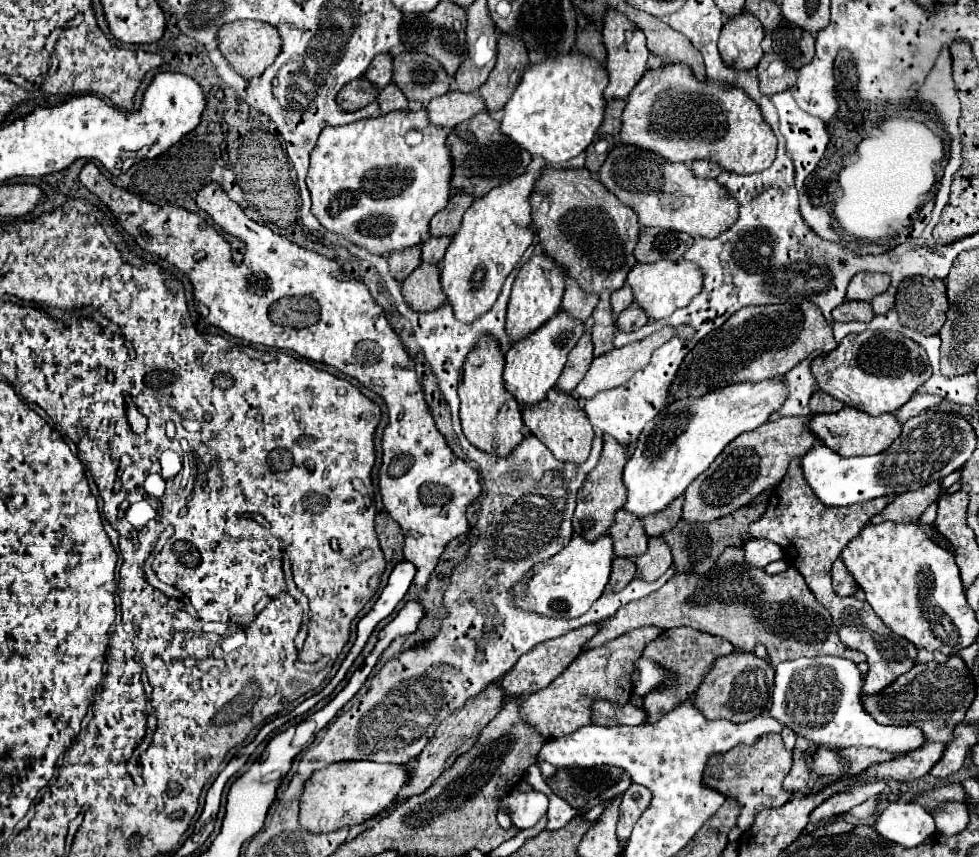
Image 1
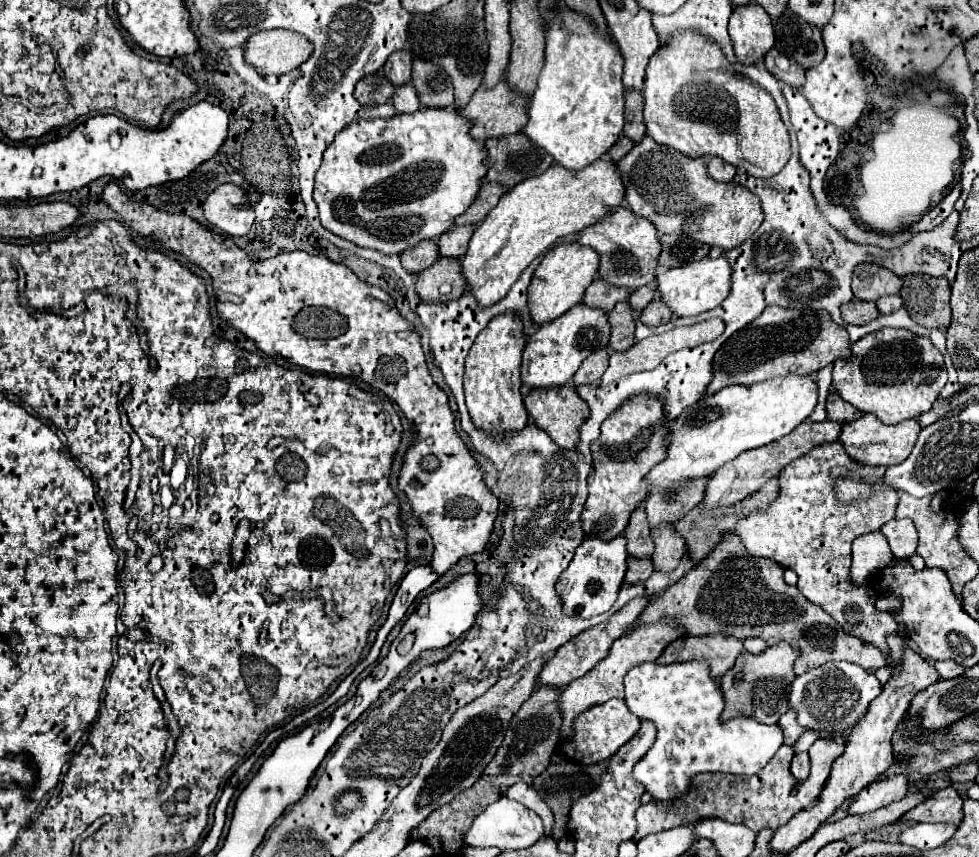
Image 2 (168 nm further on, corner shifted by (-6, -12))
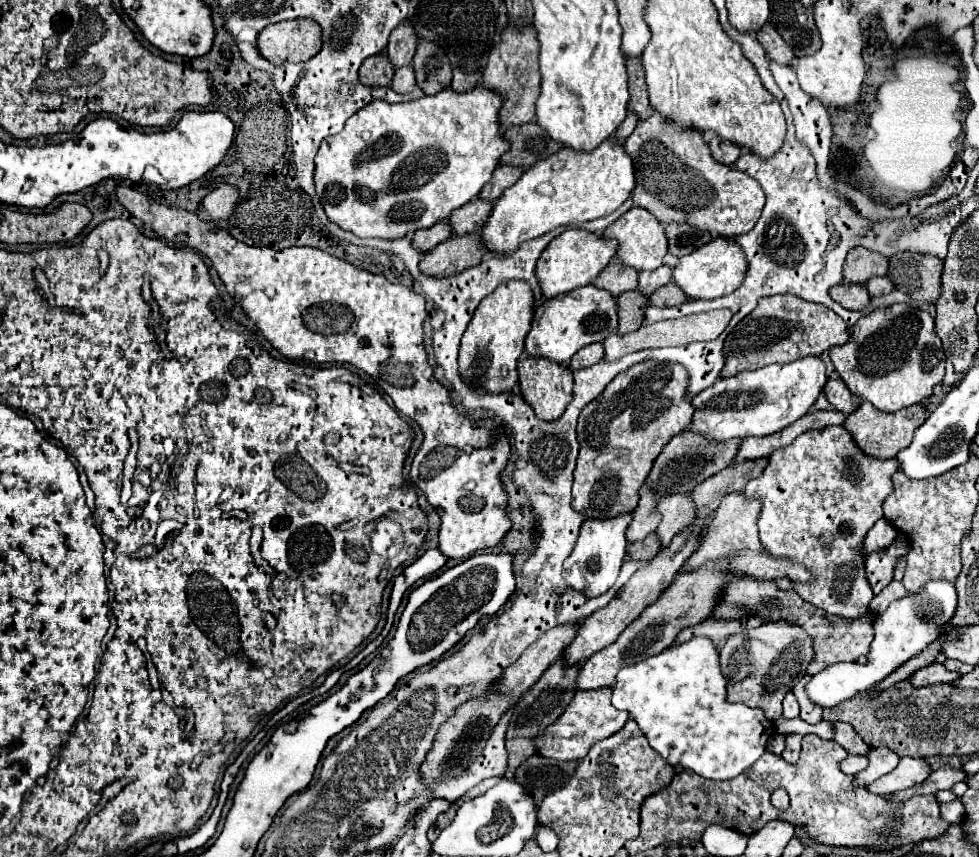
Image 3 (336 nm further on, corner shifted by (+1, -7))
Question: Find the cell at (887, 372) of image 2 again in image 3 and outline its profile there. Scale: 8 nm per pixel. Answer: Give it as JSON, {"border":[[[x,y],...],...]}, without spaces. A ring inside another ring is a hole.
{"border":[[[892,305],[884,309],[876,309],[876,313],[862,317],[854,327],[848,329],[850,339],[844,347],[832,347],[830,359],[834,363],[836,373],[846,383],[848,391],[862,397],[864,401],[870,401],[878,411],[884,413],[896,413],[902,407],[922,403],[926,397],[932,395],[934,385],[938,385],[944,377],[944,349],[940,343],[940,337],[934,331],[934,319],[930,313],[920,311],[912,305]]]}

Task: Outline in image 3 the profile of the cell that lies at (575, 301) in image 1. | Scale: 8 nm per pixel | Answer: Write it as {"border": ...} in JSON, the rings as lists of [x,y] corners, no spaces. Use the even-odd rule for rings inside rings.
{"border":[[[616,257],[600,271],[600,275],[592,281],[594,287],[604,289],[612,293],[612,297],[618,297],[624,291],[632,291],[638,285],[638,271],[624,267]]]}

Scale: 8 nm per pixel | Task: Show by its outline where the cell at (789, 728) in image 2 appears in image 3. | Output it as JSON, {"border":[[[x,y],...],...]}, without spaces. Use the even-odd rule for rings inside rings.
{"border":[[[788,693],[784,697],[784,711],[782,711],[782,717],[786,719],[796,719],[800,715],[800,709],[798,709],[798,701],[794,697],[794,693]]]}

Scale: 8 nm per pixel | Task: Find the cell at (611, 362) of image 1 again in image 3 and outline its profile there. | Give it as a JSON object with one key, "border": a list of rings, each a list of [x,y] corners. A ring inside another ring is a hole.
{"border":[[[716,309],[716,311],[706,311],[706,313],[698,313],[698,315],[688,315],[688,317],[680,317],[680,319],[672,319],[672,321],[658,321],[652,325],[642,325],[638,331],[628,333],[624,337],[612,335],[604,339],[604,359],[606,361],[618,361],[620,357],[628,355],[628,353],[636,353],[642,349],[660,349],[660,347],[668,347],[668,345],[688,345],[694,341],[712,341],[716,339],[728,325],[732,313],[730,309]]]}

